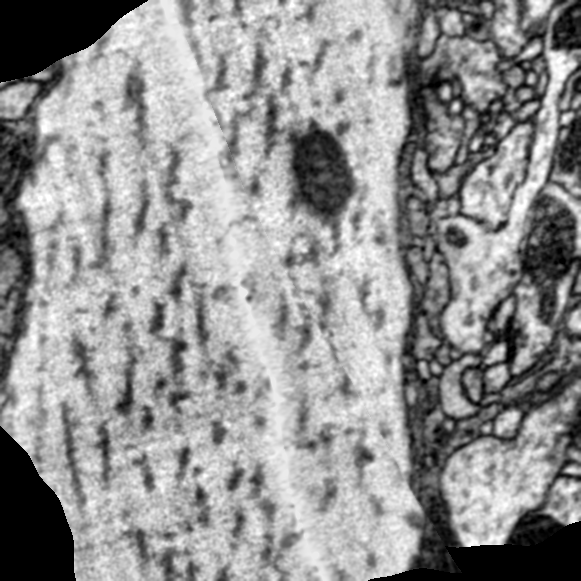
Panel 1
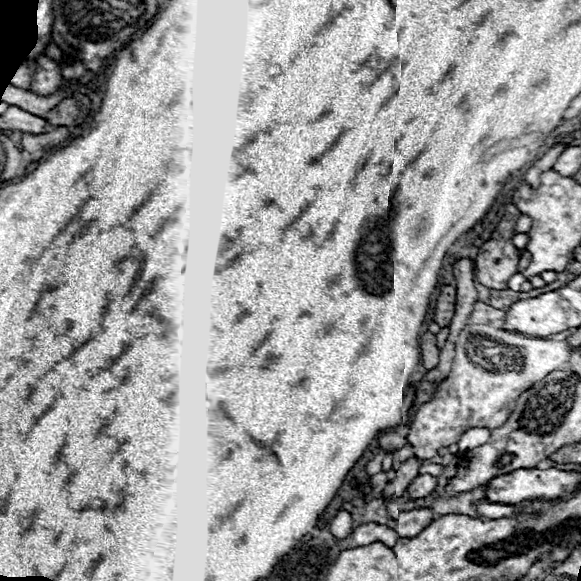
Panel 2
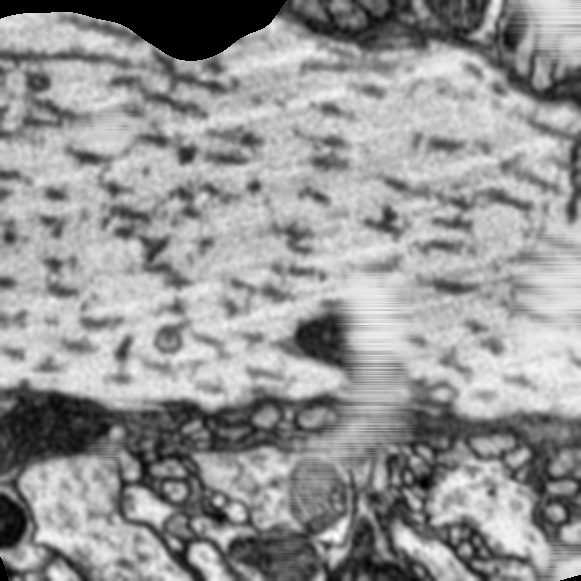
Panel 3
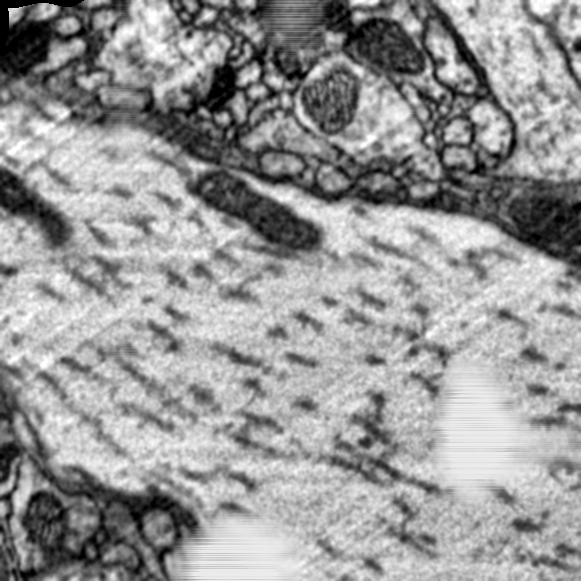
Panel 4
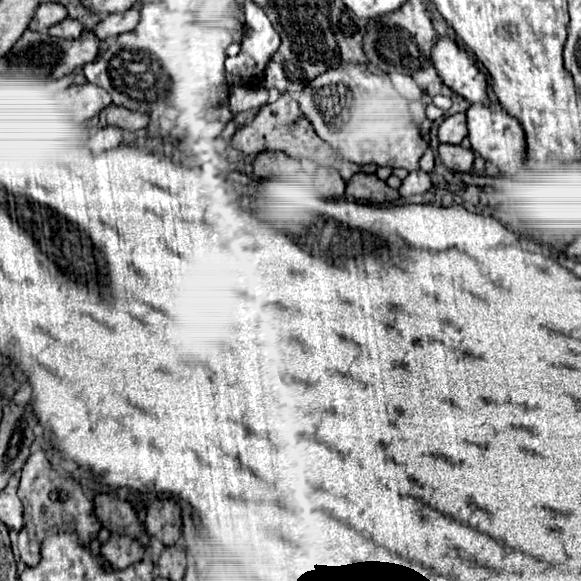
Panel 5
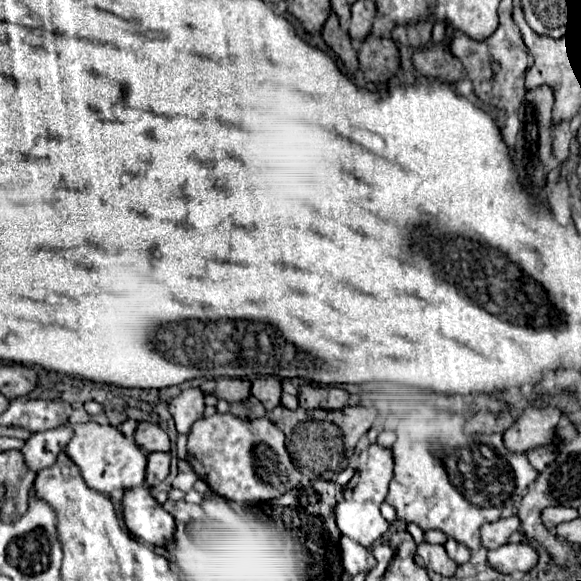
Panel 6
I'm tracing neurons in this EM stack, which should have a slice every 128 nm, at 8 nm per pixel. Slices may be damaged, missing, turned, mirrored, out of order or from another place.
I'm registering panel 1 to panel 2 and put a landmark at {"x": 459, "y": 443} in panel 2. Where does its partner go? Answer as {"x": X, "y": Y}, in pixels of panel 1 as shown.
{"x": 495, "y": 325}

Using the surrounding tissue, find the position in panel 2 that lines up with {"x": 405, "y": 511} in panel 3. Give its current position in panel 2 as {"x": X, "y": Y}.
{"x": 539, "y": 290}

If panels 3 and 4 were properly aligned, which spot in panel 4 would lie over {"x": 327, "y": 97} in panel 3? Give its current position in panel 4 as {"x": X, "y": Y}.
{"x": 197, "y": 463}

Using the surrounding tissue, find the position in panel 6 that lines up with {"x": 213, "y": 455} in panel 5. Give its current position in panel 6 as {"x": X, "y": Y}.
{"x": 342, "y": 121}

